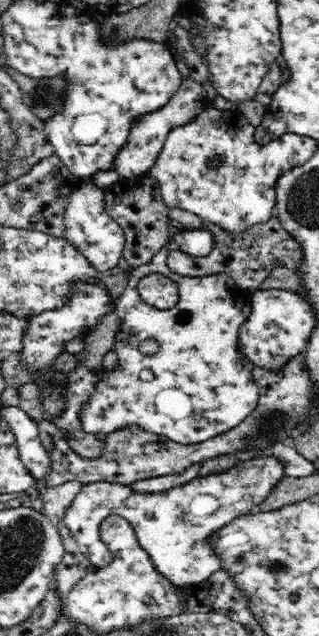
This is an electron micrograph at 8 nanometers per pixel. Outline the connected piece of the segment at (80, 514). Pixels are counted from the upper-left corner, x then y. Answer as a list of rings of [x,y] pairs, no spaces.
[[[257,457],[257,460],[251,460],[255,466],[261,468],[263,474],[259,474],[259,482],[255,488],[219,488],[219,476],[195,477],[193,480],[181,485],[175,486],[162,492],[147,492],[141,494],[140,491],[133,490],[131,485],[117,482],[89,482],[82,484],[73,502],[66,507],[64,523],[72,534],[74,544],[80,549],[81,554],[85,556],[86,563],[93,568],[105,567],[110,562],[110,552],[107,545],[101,540],[100,524],[105,517],[117,515],[129,522],[135,531],[140,545],[148,551],[148,557],[155,563],[156,570],[163,574],[169,583],[181,588],[189,588],[191,585],[201,584],[208,581],[213,573],[223,569],[223,562],[212,549],[211,540],[219,530],[232,522],[234,518],[245,516],[246,514],[257,514],[258,506],[271,494],[276,488],[277,482],[283,477],[283,465],[279,460],[273,458]]]

